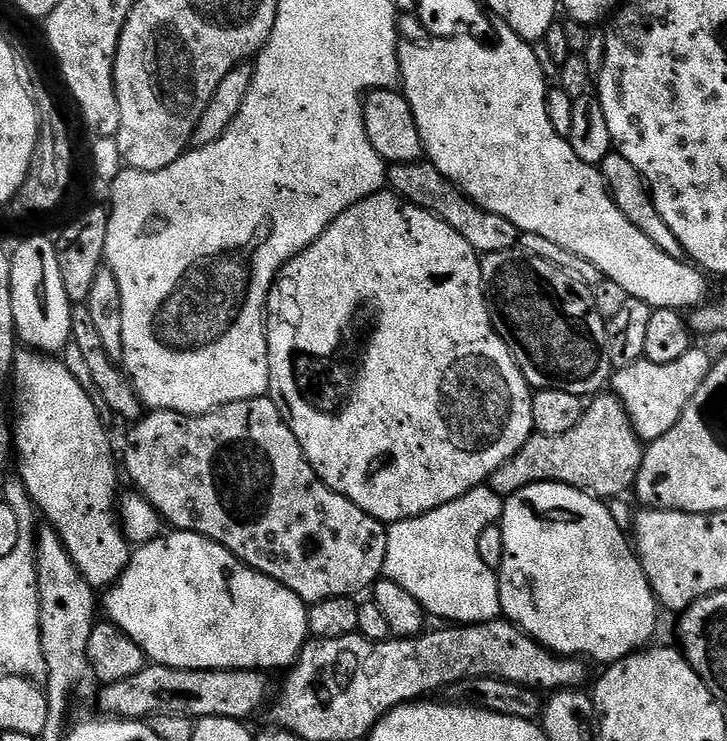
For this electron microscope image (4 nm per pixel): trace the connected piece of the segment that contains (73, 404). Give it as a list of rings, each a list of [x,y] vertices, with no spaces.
[[[20,348],[17,349],[15,354],[15,361],[12,363],[13,375],[12,375],[12,387],[14,386],[14,410],[11,409],[11,426],[12,426],[12,439],[13,439],[13,451],[16,463],[18,462],[18,469],[16,469],[17,475],[23,482],[27,489],[30,501],[35,506],[35,509],[44,514],[47,522],[59,535],[63,546],[66,548],[69,556],[77,565],[79,572],[85,578],[85,580],[94,589],[100,590],[115,584],[116,579],[120,577],[124,572],[124,567],[128,565],[128,557],[130,555],[130,541],[124,534],[124,529],[118,519],[118,495],[116,496],[116,468],[118,472],[118,464],[112,461],[112,450],[110,448],[110,442],[108,440],[108,434],[104,428],[102,418],[98,412],[100,411],[97,401],[93,398],[93,395],[89,392],[89,389],[82,386],[72,374],[70,374],[68,368],[63,364],[61,359],[48,355],[47,353],[41,353],[35,349]]]

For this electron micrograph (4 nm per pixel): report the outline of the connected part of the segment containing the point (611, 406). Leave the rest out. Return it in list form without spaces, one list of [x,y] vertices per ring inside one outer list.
[[[600,394],[585,407],[582,418],[566,434],[541,436],[534,434],[498,470],[494,470],[490,486],[505,498],[531,484],[558,482],[569,484],[592,496],[620,498],[636,483],[645,445],[632,428],[626,410],[614,394]]]

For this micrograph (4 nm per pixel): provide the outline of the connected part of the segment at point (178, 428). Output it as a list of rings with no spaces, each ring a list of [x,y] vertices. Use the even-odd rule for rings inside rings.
[[[268,395],[223,404],[220,408],[201,416],[152,410],[141,415],[140,419],[129,428],[132,429],[129,430],[128,437],[124,440],[123,471],[124,468],[128,471],[128,476],[132,479],[133,486],[136,487],[133,489],[139,495],[145,496],[154,506],[156,513],[167,523],[168,520],[172,523],[173,529],[181,532],[193,532],[199,536],[205,536],[208,540],[213,540],[215,544],[220,544],[226,550],[230,550],[230,554],[237,556],[246,566],[274,578],[274,582],[278,582],[294,594],[298,594],[298,598],[308,606],[322,602],[326,598],[359,597],[359,592],[367,593],[372,585],[381,579],[386,560],[387,527],[370,514],[366,514],[366,510],[354,506],[354,502],[350,502],[345,496],[338,494],[330,486],[326,486],[326,482],[320,478],[312,463],[306,458],[298,438],[294,438],[290,426],[286,426],[286,422],[280,416],[278,406],[274,406],[274,402]]]

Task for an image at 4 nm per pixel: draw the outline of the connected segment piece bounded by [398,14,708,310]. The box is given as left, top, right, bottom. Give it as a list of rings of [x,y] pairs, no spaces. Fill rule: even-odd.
[[[412,14],[401,15],[398,20],[398,27],[400,30],[400,45],[398,46],[399,87],[402,89],[404,97],[410,102],[414,122],[418,122],[418,134],[422,134],[424,156],[427,163],[435,166],[451,184],[456,185],[469,200],[473,200],[480,208],[485,208],[487,212],[493,212],[494,214],[502,214],[502,218],[510,218],[510,222],[514,222],[514,226],[518,226],[521,232],[542,234],[542,238],[550,238],[550,242],[558,242],[558,246],[562,246],[562,250],[570,250],[570,254],[578,254],[578,258],[586,258],[586,262],[594,262],[594,266],[598,266],[598,270],[602,270],[604,278],[618,282],[618,286],[622,286],[622,290],[626,290],[629,298],[646,302],[652,309],[691,310],[699,308],[701,304],[705,303],[707,296],[704,295],[708,292],[708,284],[704,281],[706,279],[705,273],[691,263],[684,260],[675,260],[670,258],[670,254],[658,250],[658,246],[654,246],[654,242],[650,242],[650,238],[646,238],[646,234],[642,234],[642,230],[638,230],[638,226],[631,224],[626,218],[626,214],[622,214],[622,210],[618,210],[618,206],[613,202],[612,196],[608,192],[604,177],[600,175],[599,167],[582,162],[582,158],[578,158],[578,154],[574,154],[574,150],[569,146],[567,139],[555,132],[547,113],[547,94],[550,84],[544,78],[541,67],[538,66],[535,50],[529,41],[517,36],[513,28],[505,27],[499,29],[498,40],[500,36],[500,45],[497,48],[488,48],[492,46],[469,36],[438,38],[437,36],[431,36],[428,31],[421,28],[419,20]]]

